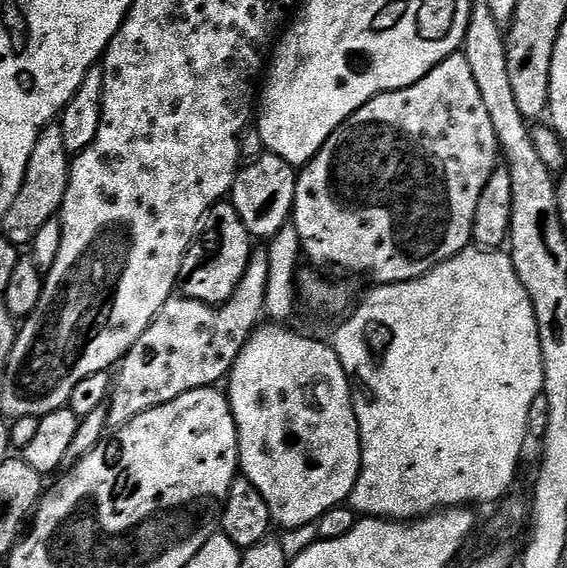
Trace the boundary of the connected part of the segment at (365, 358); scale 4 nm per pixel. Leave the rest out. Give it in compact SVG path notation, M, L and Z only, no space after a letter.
M469 246L454 254L454 258L434 266L434 270L419 276L417 280L381 284L371 290L373 292L361 304L359 301L355 305L351 315L340 322L345 324L338 325L336 333L330 337L332 349L338 354L352 385L352 405L360 427L360 473L354 490L347 498L352 511L359 514L363 508L394 508L394 514L382 514L379 519L411 522L431 516L432 513L445 508L476 506L472 504L480 504L483 500L502 499L516 480L524 443L529 443L530 440L528 434L530 406L534 403L534 398L541 396L544 390L538 322L534 318L534 306L530 302L530 294L526 286L522 286L514 270L511 255L504 250Z

